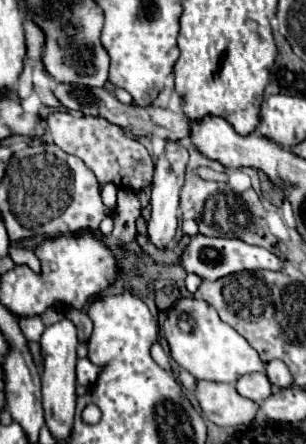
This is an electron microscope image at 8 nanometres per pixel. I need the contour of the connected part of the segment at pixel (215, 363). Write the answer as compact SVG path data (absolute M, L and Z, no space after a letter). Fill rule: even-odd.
M193 297L179 299L169 309L163 331L173 361L189 371L195 379L235 383L241 375L265 369L265 363L259 359L257 351L247 343L247 339L241 337L233 327L223 323L217 311L205 301L197 301Z

